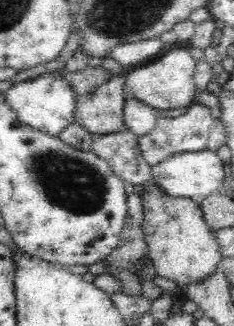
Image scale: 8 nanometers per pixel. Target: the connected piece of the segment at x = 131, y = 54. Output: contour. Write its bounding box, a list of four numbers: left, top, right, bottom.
[103,37,165,67]

